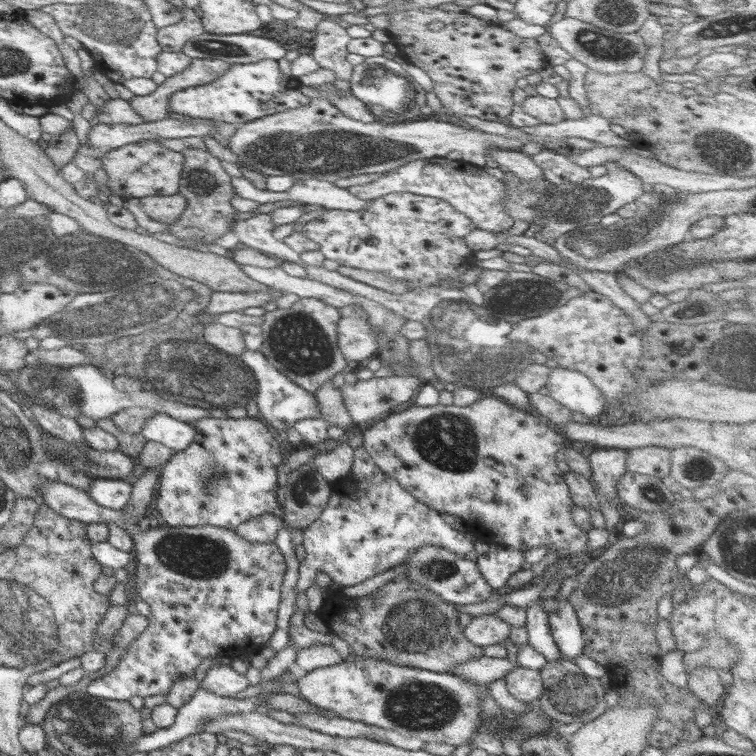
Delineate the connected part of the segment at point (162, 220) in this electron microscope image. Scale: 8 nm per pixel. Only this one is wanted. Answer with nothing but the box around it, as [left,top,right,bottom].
[140,194,186,226]

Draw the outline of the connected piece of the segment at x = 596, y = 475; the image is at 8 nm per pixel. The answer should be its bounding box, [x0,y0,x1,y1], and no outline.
[586,447,627,510]

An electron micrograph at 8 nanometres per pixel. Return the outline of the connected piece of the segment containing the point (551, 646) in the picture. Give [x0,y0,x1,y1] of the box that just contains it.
[526,600,563,662]

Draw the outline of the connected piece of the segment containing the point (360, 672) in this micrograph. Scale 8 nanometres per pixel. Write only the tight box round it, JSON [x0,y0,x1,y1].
[296,658,488,747]

